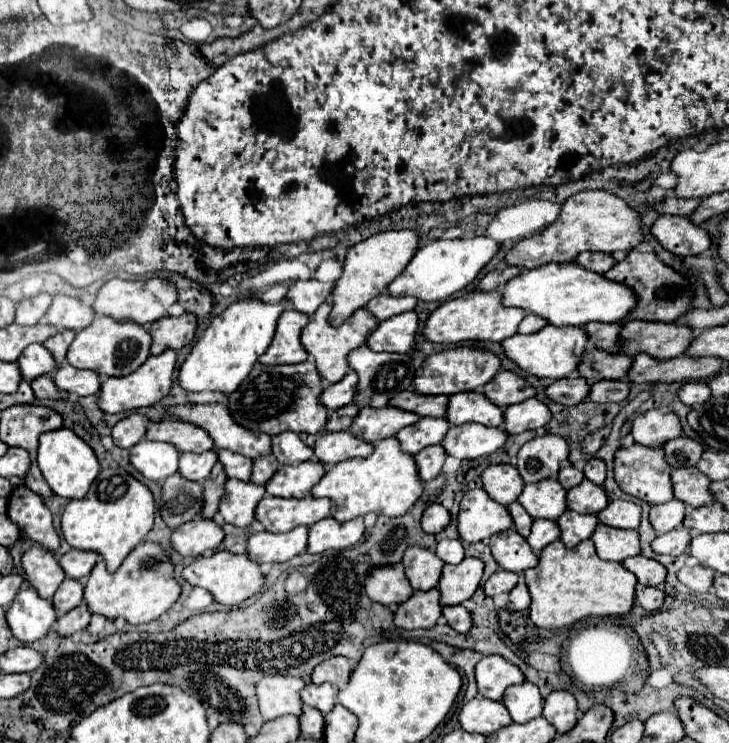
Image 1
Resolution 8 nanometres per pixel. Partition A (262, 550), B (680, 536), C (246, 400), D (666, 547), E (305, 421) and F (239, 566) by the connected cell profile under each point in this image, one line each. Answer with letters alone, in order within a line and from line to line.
A
B D
C E
F

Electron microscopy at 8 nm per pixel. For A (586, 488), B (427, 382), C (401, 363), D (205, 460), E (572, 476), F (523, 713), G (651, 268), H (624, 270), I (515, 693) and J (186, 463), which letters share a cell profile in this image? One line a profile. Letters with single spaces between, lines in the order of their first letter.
A
B
C
D J
E
F I
G H

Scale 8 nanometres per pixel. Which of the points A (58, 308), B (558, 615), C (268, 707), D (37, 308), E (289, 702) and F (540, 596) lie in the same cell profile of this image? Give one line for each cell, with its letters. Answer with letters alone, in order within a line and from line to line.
A
B F
C E
D

